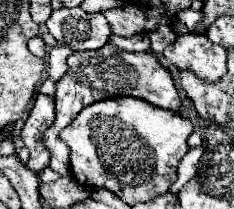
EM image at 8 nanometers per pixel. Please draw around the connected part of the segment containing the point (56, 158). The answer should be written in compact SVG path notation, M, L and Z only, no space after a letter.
M110 45L96 49L96 51L80 51L72 53L68 57L68 73L56 83L56 121L54 125L44 133L44 143L50 149L50 169L56 171L60 177L70 175L68 171L68 147L58 139L58 131L68 127L76 115L88 107L90 103L96 103L100 99L108 97L122 97L122 95L132 95L140 97L152 105L158 105L162 109L178 111L180 107L180 95L174 87L174 81L170 73L158 63L154 53L126 53L118 51Z

